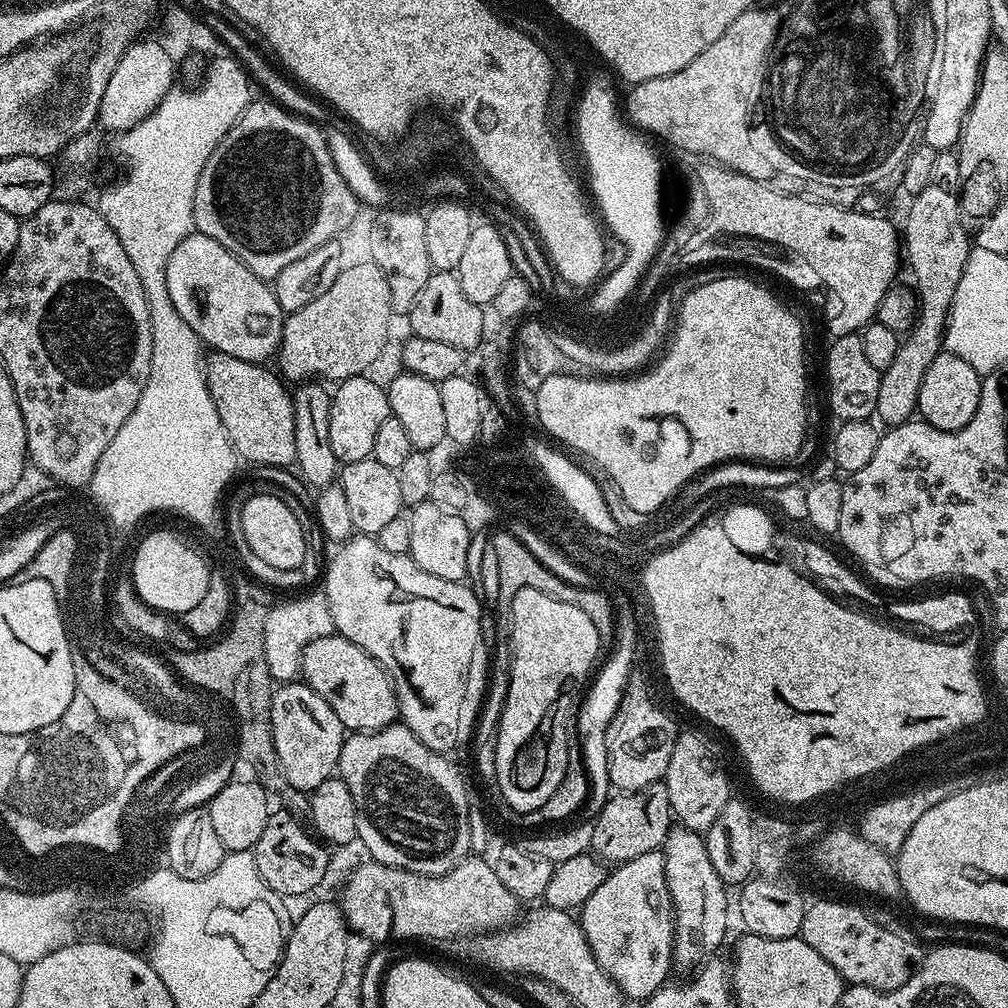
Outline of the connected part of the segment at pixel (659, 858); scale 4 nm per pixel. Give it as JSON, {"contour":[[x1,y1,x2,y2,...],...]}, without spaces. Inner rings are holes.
{"contour":[[663,851,642,854,630,862,615,865,602,886,586,898,583,908,579,909,578,919,598,966,602,966,604,973,620,987,629,1001,646,1001,664,987,669,979,668,971,674,968,674,921,672,899,666,886]]}

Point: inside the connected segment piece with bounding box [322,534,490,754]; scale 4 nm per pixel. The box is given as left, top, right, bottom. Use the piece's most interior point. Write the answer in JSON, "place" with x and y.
{"place":[428,629]}

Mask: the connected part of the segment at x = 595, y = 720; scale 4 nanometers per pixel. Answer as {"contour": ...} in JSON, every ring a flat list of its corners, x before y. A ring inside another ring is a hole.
{"contour":[[630,631,618,632,615,635,616,648,610,660,605,664,602,672,593,677,589,688,585,691,581,699,579,708,574,720,574,728,578,730,577,739,583,750,584,768,588,772,589,793,585,804,585,813,594,818,601,812,602,806,608,801,612,787,609,782,609,759,606,753,606,730,609,728,610,718,620,705,621,698,624,696,624,688,627,684,629,669,629,651,632,650,633,635]]}

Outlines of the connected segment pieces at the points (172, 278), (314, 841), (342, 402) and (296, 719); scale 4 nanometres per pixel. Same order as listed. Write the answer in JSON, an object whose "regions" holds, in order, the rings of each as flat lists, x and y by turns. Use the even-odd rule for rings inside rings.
{"regions":[[[193,231,192,235,178,242,166,265,166,286,170,289,170,299,174,301,174,310,182,314,186,326,190,326,190,330,194,330,197,338,209,349,242,358,251,364,264,364,279,353,286,314,278,306,273,285,267,280,260,280,233,252,226,250,226,246,214,238]],[[283,810,271,813,254,849,258,874,279,896,304,896,312,892,329,875,330,852,327,847,301,821]],[[371,375,351,376,339,381,331,393,329,406,330,446,341,465,369,459,378,439,378,430,388,417,388,393,383,383,371,380]],[[303,682,281,683,272,694,270,726,280,770,284,773,286,782,290,782,290,786,311,794,315,788,322,786,322,782,333,779,340,763,346,730,342,726,342,722,338,722,338,714,334,714,330,702,326,702,326,698,322,698,322,694,318,694,310,685]]]}

